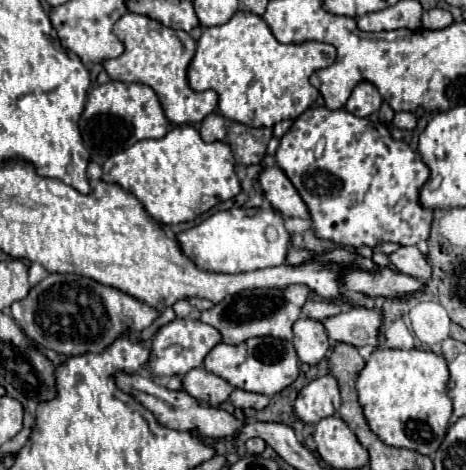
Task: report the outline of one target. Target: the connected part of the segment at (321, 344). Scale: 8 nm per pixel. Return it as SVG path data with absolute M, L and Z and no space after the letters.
M301 317L295 321L293 331L295 331L295 351L299 359L307 365L317 365L329 349L329 339L323 325L315 319Z

